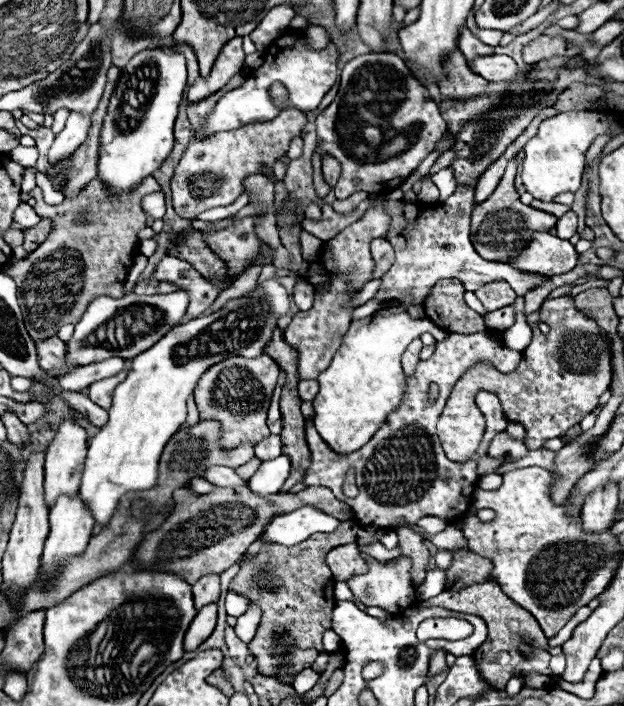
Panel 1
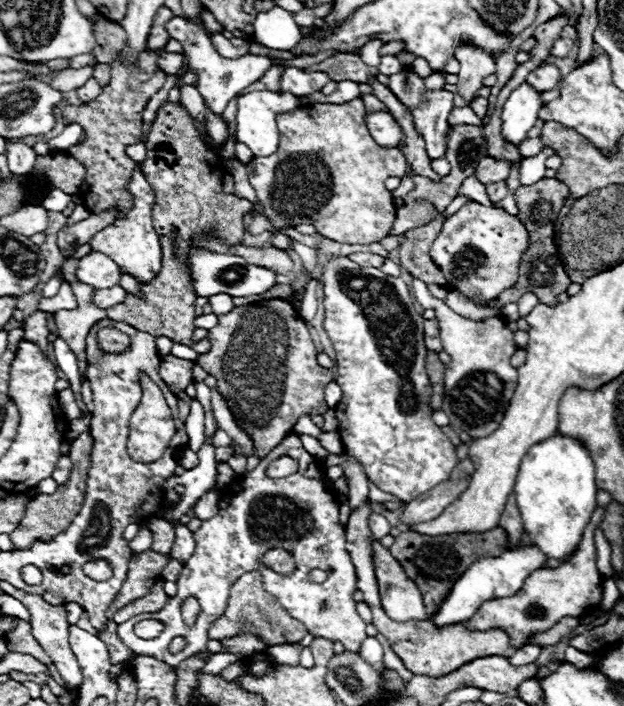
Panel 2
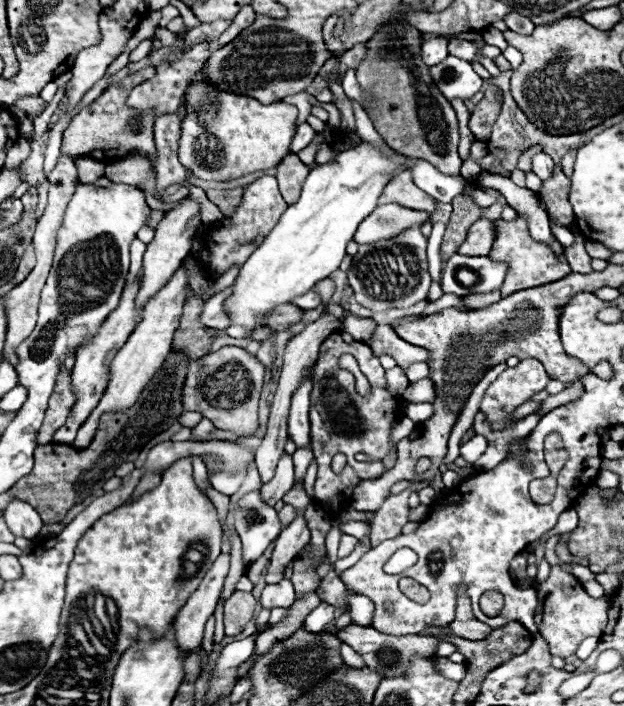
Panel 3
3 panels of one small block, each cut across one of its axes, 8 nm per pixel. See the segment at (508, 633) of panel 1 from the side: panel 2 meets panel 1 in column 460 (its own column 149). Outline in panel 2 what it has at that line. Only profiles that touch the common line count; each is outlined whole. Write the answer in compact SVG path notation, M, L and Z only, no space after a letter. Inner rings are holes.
M158 580L146 596L126 604L124 608L120 608L116 614L114 614L114 622L126 622L128 618L136 616L136 614L144 614L144 612L158 612L166 606L168 602L168 596L164 592L164 580Z

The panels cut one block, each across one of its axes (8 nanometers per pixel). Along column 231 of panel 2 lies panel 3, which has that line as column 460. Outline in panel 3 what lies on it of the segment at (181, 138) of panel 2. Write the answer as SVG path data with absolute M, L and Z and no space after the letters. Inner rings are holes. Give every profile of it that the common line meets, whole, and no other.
M456 196L452 200L452 216L450 216L450 222L446 226L446 234L442 238L442 244L440 244L440 258L442 260L448 260L448 256L454 256L460 248L460 244L464 242L466 238L466 232L468 228L478 220L482 208L470 198L470 196Z

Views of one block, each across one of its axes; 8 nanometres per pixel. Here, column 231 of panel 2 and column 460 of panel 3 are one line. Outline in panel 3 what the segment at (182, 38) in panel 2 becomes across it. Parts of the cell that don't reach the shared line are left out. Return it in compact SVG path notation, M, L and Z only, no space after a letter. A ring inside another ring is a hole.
M454 56L432 66L430 76L448 102L452 98L468 100L482 88L482 78L472 70L472 64Z

